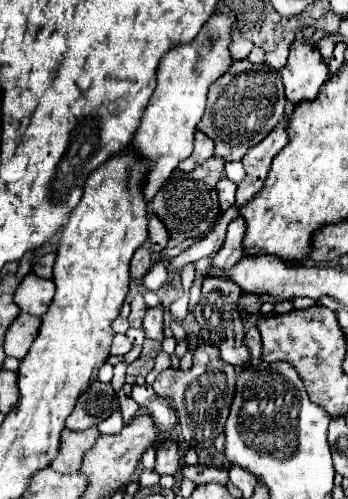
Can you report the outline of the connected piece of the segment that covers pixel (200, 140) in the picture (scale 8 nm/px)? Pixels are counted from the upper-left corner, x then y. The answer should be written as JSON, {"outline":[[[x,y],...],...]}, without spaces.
{"outline":[[[196,132],[194,152],[192,152],[186,160],[182,160],[182,162],[178,164],[178,168],[184,170],[184,172],[190,172],[192,168],[196,168],[196,166],[202,164],[204,160],[208,160],[208,158],[212,156],[212,152],[214,152],[214,140],[208,138],[204,132]]]}

